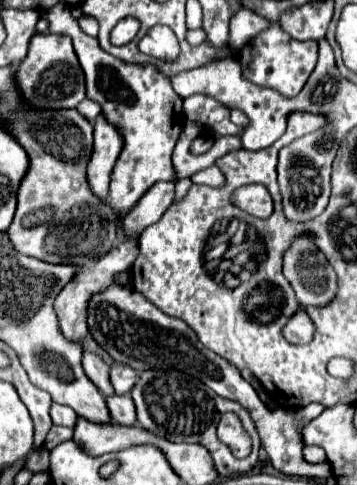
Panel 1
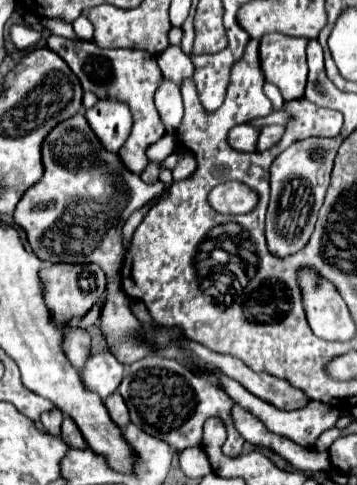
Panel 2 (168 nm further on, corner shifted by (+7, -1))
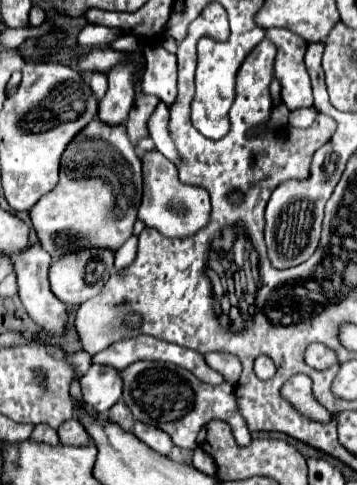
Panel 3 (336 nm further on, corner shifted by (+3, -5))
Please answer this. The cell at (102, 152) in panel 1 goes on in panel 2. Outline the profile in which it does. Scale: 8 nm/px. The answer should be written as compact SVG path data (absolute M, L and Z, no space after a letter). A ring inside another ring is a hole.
M101 98L87 110L87 122L101 144L111 152L119 152L131 132L129 108L125 108L123 102L109 102L107 98Z

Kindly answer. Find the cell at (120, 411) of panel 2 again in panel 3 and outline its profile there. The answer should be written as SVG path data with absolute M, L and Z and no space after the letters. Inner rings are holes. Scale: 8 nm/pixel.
M119 400L111 410L109 410L109 418L113 420L113 422L117 422L123 430L131 430L133 428L133 424L135 424L135 420L133 420L133 414L129 414L129 408Z

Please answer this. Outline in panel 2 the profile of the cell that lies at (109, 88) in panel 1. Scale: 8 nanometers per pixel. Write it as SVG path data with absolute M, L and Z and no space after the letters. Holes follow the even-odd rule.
M53 34L47 38L47 46L67 62L67 66L79 78L85 92L95 92L99 98L125 102L131 108L133 130L125 146L121 146L119 156L131 172L141 174L149 162L145 156L147 146L165 136L165 126L153 104L155 90L159 88L159 82L163 78L155 56L145 54L145 50L125 50L125 48L105 50L105 48L99 48L95 42L77 42L77 40L67 40Z

